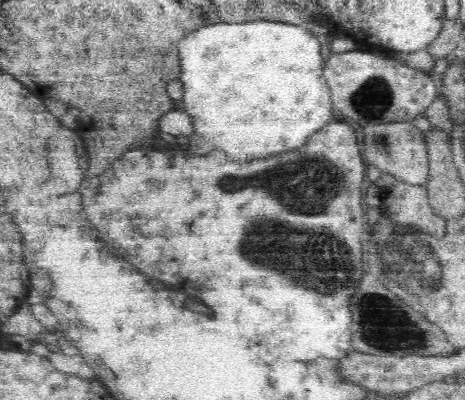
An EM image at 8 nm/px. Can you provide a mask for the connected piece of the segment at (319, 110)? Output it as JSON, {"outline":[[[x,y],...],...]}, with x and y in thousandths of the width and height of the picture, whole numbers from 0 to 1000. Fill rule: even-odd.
{"outline":[[[458,53],[467,63],[445,63],[445,68],[422,70],[406,88],[400,88],[378,113],[383,125],[383,148],[389,155],[387,200],[394,208],[394,243],[383,268],[411,290],[417,328],[437,340],[458,360],[462,373],[482,378],[492,388],[492,398],[501,403],[544,403],[544,398],[561,398],[561,393],[583,393],[591,383],[630,373],[652,363],[673,333],[699,318],[716,295],[725,293],[714,265],[712,243],[708,243],[708,215],[703,213],[697,175],[697,148],[690,143],[690,110],[660,73],[652,68],[634,68],[634,63],[617,63],[617,58],[596,58],[596,53],[529,53],[527,58],[484,58],[475,53]]]}

